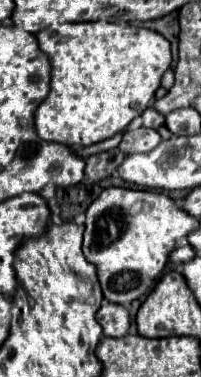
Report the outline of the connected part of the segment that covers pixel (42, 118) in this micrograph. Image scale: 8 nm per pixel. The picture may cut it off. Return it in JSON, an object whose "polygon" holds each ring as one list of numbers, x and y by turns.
{"polygon":[[68,22,68,32,44,28,36,34,52,60,50,94,34,114,42,140,90,146,122,132,140,116,172,64,170,42,154,32,116,22]]}

